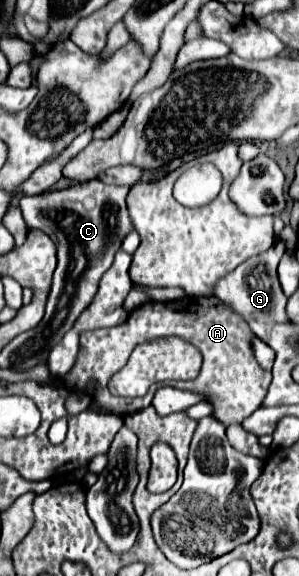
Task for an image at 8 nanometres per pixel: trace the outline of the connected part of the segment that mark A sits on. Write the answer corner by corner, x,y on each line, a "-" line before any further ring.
183,297
179,301
147,303
147,307
137,307
127,317
127,323
121,323
119,327
81,333
79,355
75,359
75,367
71,367
71,371
65,377
61,377
61,383
65,383
73,391
85,391
91,381
97,381
97,387
93,389
93,395
91,395
93,403
117,415
135,413
143,407
149,407
157,389
151,389
145,397
121,399
121,397
113,397
107,391
107,381
127,363
131,351
139,343
147,343
151,339
161,339
169,335
175,335
191,343
193,347
197,347
203,355
203,365
201,365
201,373
193,381
169,381
157,387
169,385
175,389
193,391
193,393
203,395
213,405
215,419
219,419
225,427
233,423
241,423
253,411
261,407
267,395
269,383
271,383
271,373
263,371
253,355
251,341
255,335
245,323
245,319
241,315
235,315
235,311
231,311
231,305
223,303
217,297
211,297
211,299

